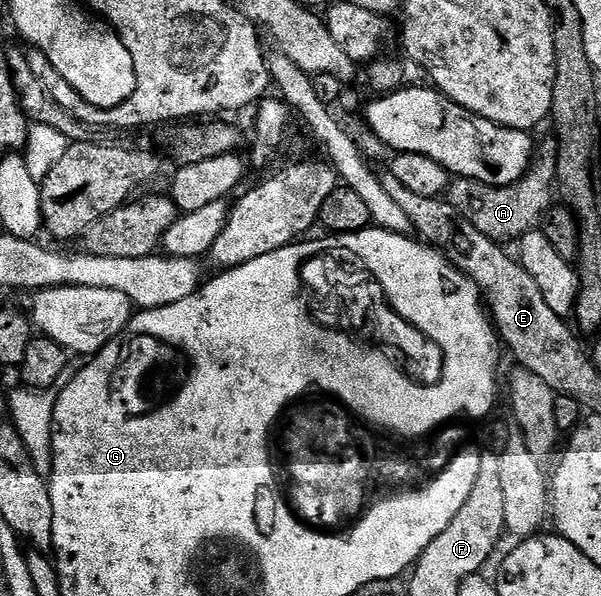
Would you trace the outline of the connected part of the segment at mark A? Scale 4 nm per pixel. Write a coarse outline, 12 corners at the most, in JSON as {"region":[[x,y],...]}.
{"region":[[556,143],[513,185],[456,177],[446,200],[482,235],[516,243],[553,208]]}

